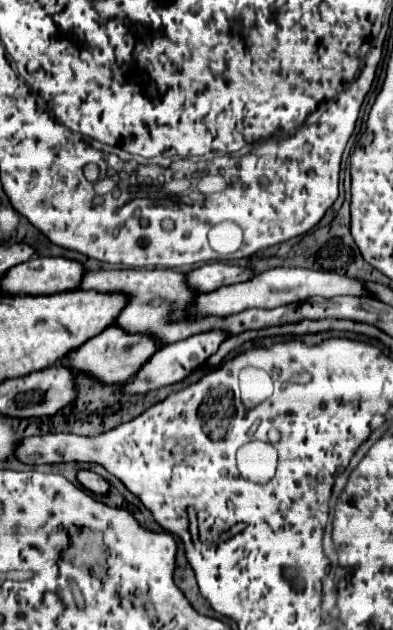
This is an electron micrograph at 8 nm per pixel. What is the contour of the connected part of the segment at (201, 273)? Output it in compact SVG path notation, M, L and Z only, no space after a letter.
M204 264L192 272L186 274L186 284L196 292L212 292L220 286L238 284L244 280L250 280L252 272L248 268L240 266L228 266L228 264Z

